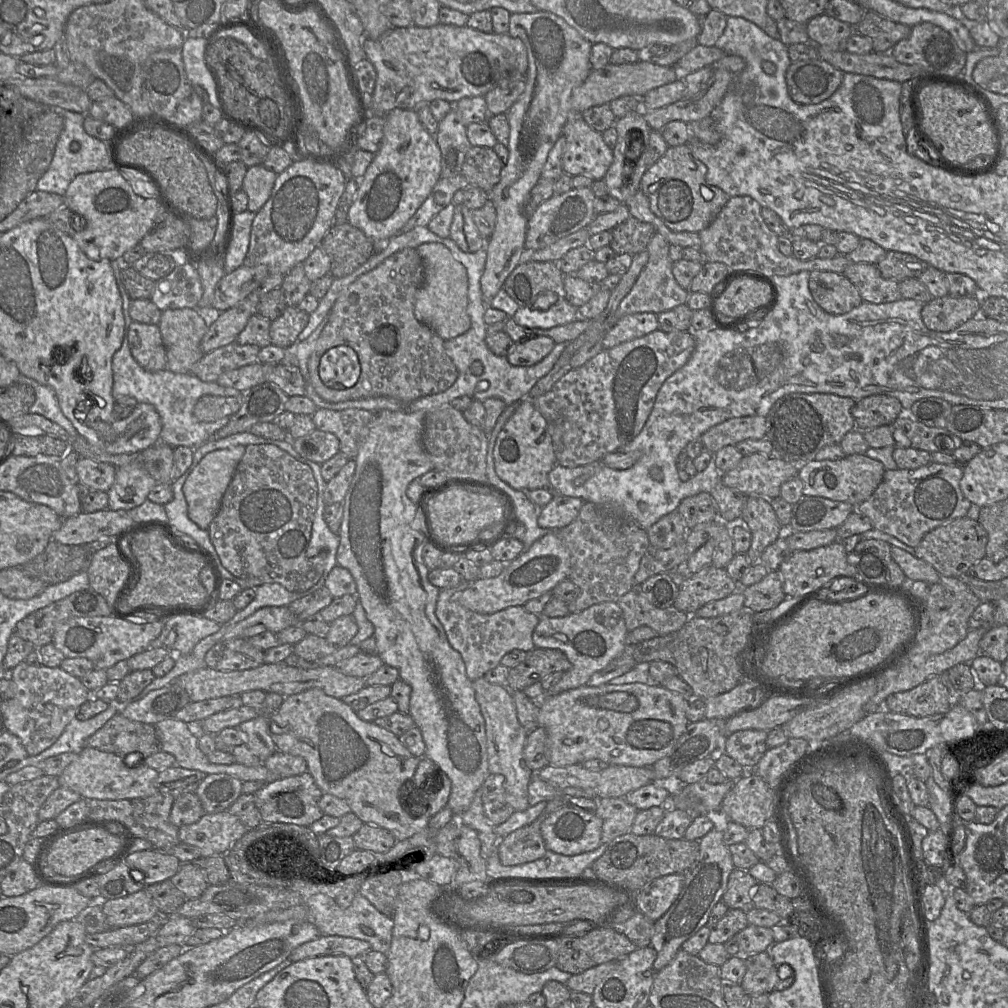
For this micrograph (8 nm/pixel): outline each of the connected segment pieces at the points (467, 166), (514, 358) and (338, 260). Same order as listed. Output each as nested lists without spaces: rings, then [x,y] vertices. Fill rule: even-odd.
[[[471,147],[466,153],[461,175],[466,183],[489,192],[500,179],[503,162],[488,147]]]
[[[549,337],[530,338],[515,343],[506,356],[513,366],[532,366],[544,359],[554,348],[555,342]]]
[[[348,222],[333,225],[320,244],[331,258],[329,274],[334,278],[351,274],[373,255],[374,243]]]

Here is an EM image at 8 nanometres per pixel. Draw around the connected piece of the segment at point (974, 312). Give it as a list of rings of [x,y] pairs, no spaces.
[[[982,296],[933,298],[923,305],[921,318],[925,326],[936,332],[949,332],[980,316]]]

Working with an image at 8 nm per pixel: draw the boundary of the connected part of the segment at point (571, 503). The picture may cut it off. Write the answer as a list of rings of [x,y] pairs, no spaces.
[[[554,495],[552,500],[541,508],[538,524],[545,529],[560,530],[577,517],[584,502],[578,497]]]

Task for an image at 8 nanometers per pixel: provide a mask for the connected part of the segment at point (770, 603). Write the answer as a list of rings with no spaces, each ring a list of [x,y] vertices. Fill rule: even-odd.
[[[777,571],[768,572],[761,581],[741,589],[745,597],[744,609],[752,612],[772,609],[786,598]]]

